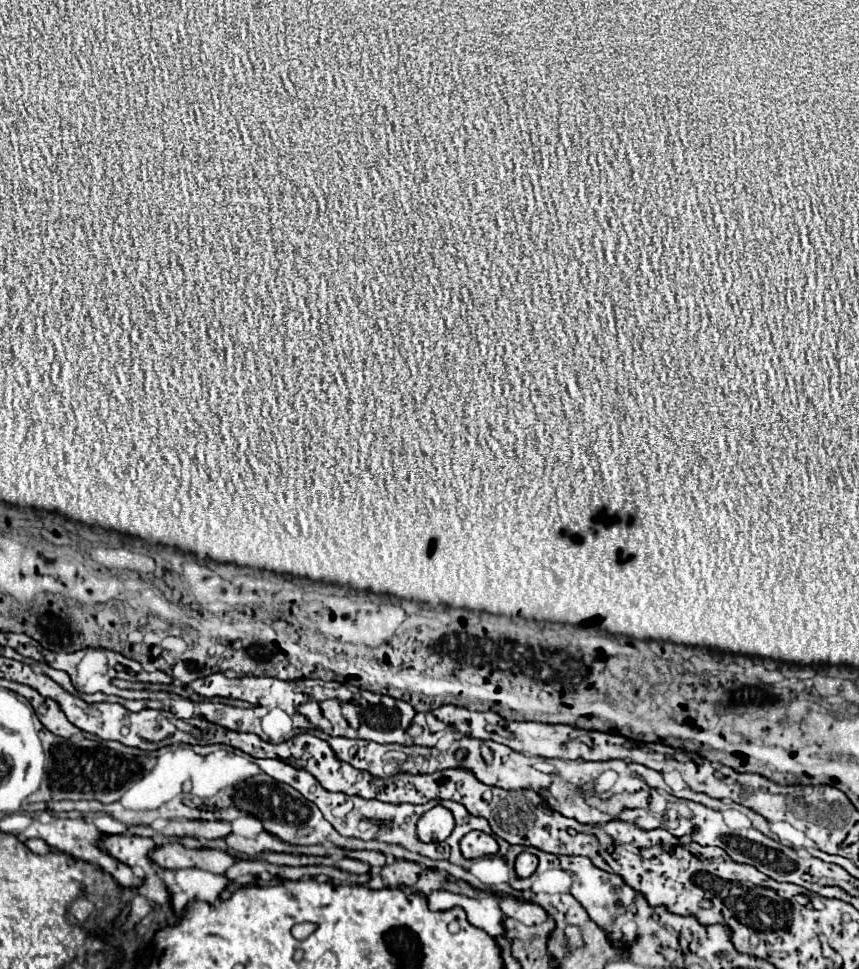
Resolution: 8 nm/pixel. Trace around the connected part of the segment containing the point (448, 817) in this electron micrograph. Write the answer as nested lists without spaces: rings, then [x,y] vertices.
[[[436,806],[420,816],[416,832],[422,842],[442,842],[452,834],[452,830],[454,830],[452,812],[442,806]]]

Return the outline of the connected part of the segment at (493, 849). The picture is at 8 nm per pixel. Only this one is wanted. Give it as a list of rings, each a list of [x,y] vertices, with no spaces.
[[[468,832],[460,840],[460,850],[464,858],[468,860],[482,858],[482,856],[494,856],[498,852],[498,842],[484,832]]]

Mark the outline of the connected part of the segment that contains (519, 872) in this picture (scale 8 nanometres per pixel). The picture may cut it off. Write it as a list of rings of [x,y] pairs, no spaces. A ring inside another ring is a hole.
[[[522,852],[518,858],[516,858],[516,876],[518,878],[528,878],[534,874],[538,866],[538,858],[530,852]]]

